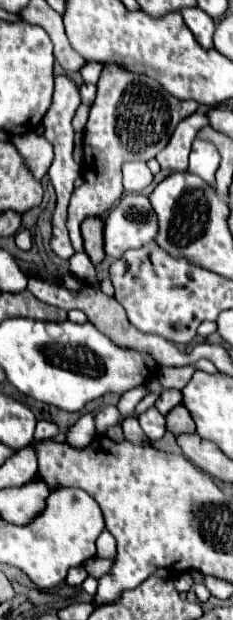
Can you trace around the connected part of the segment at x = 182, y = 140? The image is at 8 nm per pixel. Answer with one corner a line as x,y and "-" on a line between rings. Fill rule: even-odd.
195,111
193,115
183,119
177,125
169,145
157,155
157,161
159,161
161,169
185,171
187,157
189,157
189,151
191,151
191,143
197,137
199,129
207,127
207,125
209,125
209,115
201,113
201,111

